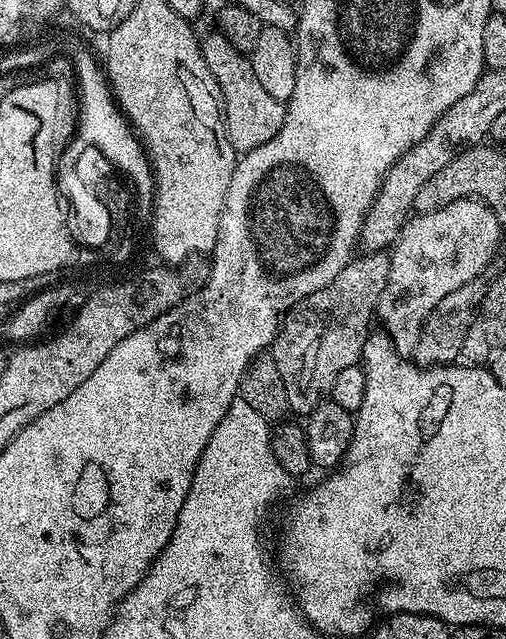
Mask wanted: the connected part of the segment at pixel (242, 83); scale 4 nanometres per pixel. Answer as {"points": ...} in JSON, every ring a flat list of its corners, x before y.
{"points":[[216,30,210,32,209,37,201,40,201,53,207,62,207,70,211,70,221,91,227,138,234,152,244,154,263,146,263,142,271,142,271,138,279,134,285,121,285,104,271,98,271,94,263,90,263,85,253,69,252,59,246,53,235,50,235,46,227,42,223,33]]}

